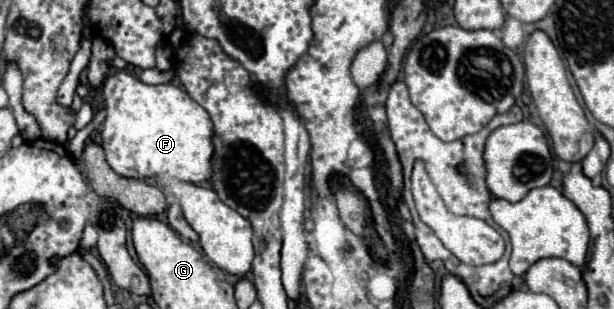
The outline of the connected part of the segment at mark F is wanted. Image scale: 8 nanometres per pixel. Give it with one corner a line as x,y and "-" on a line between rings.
120,71
110,75
102,83
102,99
106,109
106,119
102,125
102,149
106,153
108,165
122,177
148,179
154,175
170,175
188,183
208,181
212,175
212,121
208,113
194,103
186,91
176,85
144,85
136,75

